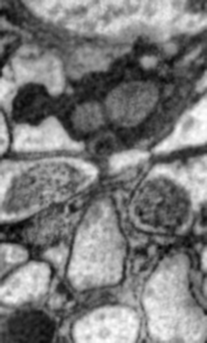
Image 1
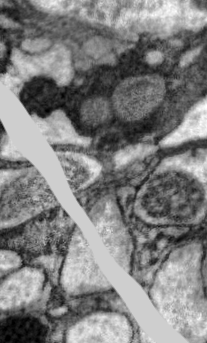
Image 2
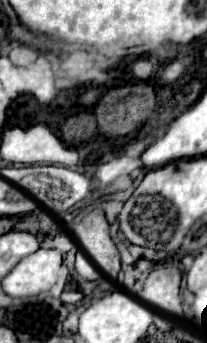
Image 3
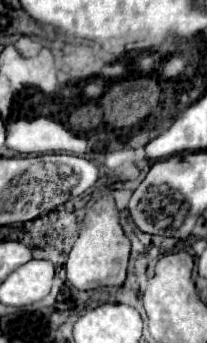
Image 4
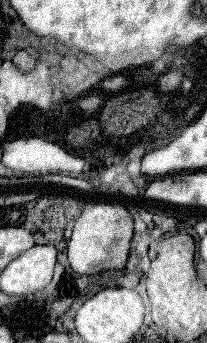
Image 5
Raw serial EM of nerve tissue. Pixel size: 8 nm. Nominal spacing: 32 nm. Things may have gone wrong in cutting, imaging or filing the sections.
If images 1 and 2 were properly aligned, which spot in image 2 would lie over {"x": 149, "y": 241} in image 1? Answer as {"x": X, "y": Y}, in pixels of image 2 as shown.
{"x": 158, "y": 234}

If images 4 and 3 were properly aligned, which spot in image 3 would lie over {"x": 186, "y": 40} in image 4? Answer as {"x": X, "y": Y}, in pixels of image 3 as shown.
{"x": 182, "y": 46}

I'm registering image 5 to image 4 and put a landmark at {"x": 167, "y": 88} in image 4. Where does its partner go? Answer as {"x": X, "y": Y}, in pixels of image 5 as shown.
{"x": 166, "y": 102}

